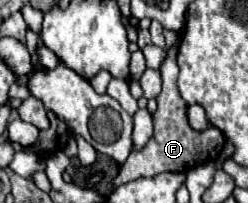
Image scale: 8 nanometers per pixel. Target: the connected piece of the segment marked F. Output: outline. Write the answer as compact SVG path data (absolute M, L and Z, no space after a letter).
M179 46L167 48L167 56L165 56L165 60L163 60L163 64L159 68L161 80L163 80L163 90L157 96L157 106L159 108L153 114L155 134L151 136L151 140L145 144L143 150L129 154L129 158L121 166L119 176L115 178L115 186L137 180L141 176L155 176L159 172L187 172L197 164L217 160L217 156L223 150L225 136L223 136L223 132L219 128L211 126L211 128L205 128L205 130L193 130L187 124L187 102L179 96L179 90L177 90L177 74L179 74L177 48Z

